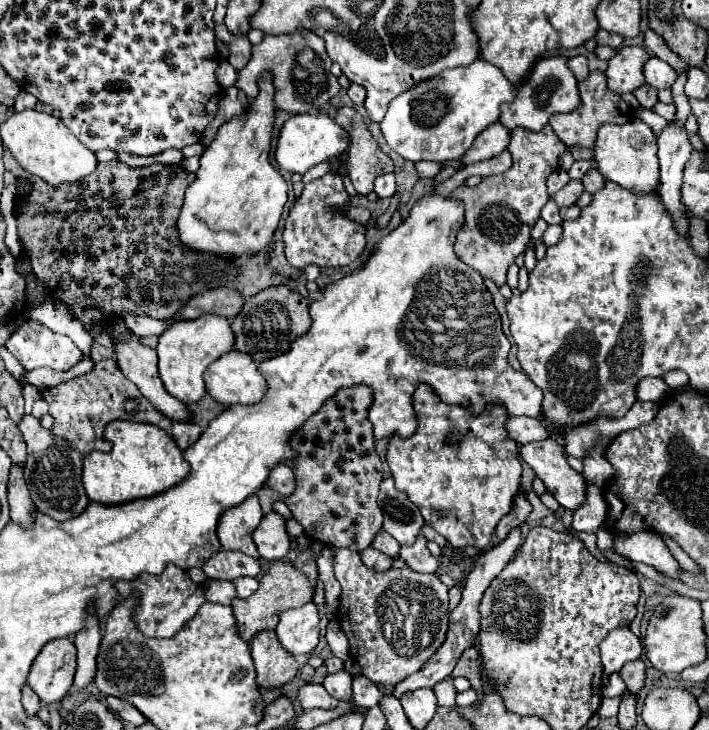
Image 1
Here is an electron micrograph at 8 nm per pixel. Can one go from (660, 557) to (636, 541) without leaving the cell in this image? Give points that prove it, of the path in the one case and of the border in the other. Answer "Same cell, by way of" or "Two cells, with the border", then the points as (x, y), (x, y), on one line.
Same cell, by way of (648, 548)

